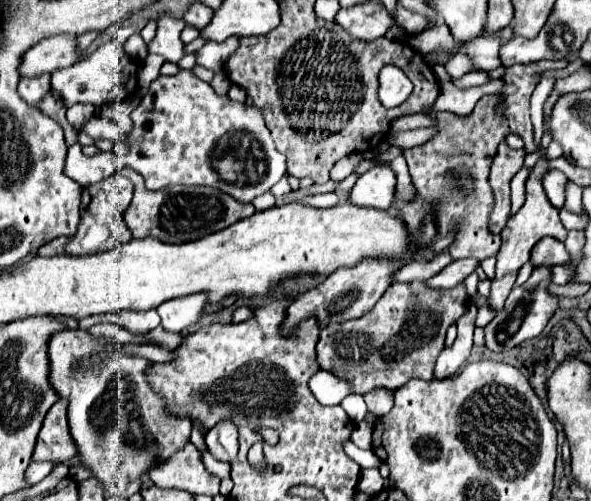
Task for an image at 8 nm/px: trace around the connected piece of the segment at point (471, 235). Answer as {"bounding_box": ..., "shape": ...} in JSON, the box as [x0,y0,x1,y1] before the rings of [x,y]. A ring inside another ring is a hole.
{"bounding_box":[404,61,556,261],"shape":[[[536,61],[528,65],[512,65],[506,71],[504,93],[508,93],[508,113],[496,113],[496,97],[484,95],[474,111],[466,117],[454,113],[436,113],[438,133],[424,145],[404,151],[404,158],[418,195],[436,212],[436,229],[438,235],[454,233],[454,241],[448,247],[452,259],[474,257],[478,261],[496,255],[500,249],[500,237],[488,229],[488,219],[494,209],[494,193],[492,189],[480,189],[480,185],[488,185],[488,169],[490,159],[494,157],[498,146],[506,135],[514,133],[524,139],[526,153],[536,151],[538,147],[532,143],[532,123],[530,123],[530,97],[538,83],[536,73],[544,69],[554,69],[556,61]],[[454,171],[460,175],[460,185],[454,187],[446,181],[446,172]]]}

